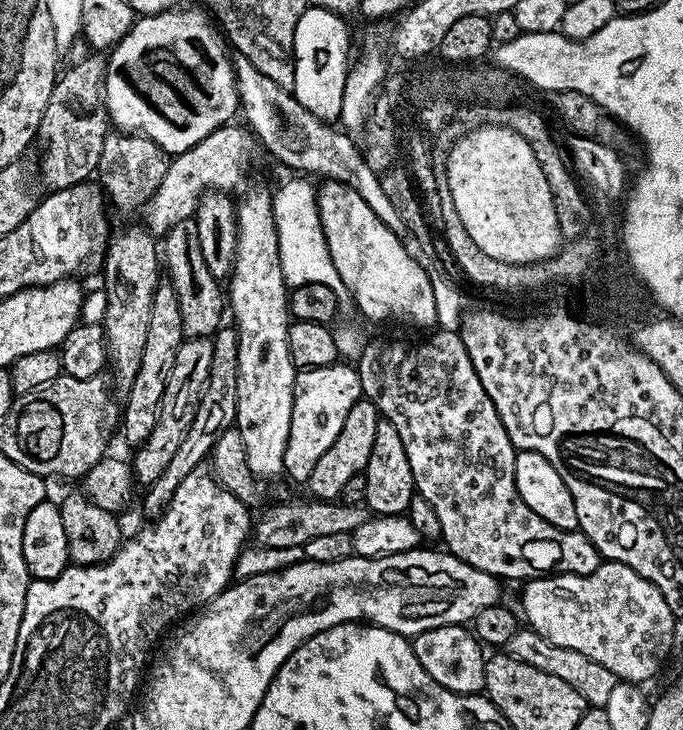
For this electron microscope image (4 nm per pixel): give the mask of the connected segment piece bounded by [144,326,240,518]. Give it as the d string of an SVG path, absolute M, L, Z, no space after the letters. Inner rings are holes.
M224 326L211 337L214 358L210 358L210 378L200 395L198 410L194 414L194 422L190 422L190 430L186 430L186 438L178 445L174 459L162 470L162 478L147 485L144 496L144 512L148 518L155 518L164 513L168 501L172 499L174 490L182 486L182 478L190 474L195 468L201 467L211 457L212 447L216 439L233 427L236 422L236 407L238 406L238 342L235 327Z

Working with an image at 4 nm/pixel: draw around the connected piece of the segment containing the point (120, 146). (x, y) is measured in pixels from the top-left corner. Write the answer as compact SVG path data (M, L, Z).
M109 131L106 142L102 142L99 187L106 193L111 207L113 204L120 212L139 213L147 205L148 199L156 193L158 186L162 186L169 159L169 153L161 150L150 138L131 132Z

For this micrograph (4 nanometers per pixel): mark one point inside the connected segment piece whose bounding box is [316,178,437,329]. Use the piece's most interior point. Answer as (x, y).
(383, 279)

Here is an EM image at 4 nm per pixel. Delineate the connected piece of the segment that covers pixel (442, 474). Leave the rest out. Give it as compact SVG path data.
M436 330L432 334L433 336L429 340L424 340L421 344L416 344L413 348L408 349L404 349L400 344L396 344L392 348L392 344L388 340L372 340L369 344L367 341L360 349L358 371L363 399L369 400L379 410L381 417L388 420L394 426L394 430L398 430L398 438L402 438L402 446L406 446L406 458L410 462L415 495L424 498L434 508L441 526L443 547L462 562L466 562L470 566L474 566L504 582L507 582L507 580L527 582L535 580L538 576L549 574L567 574L570 576L594 574L594 570L598 570L602 563L602 557L599 550L594 546L594 542L590 542L590 538L586 538L584 533L579 530L559 528L550 522L546 522L546 518L538 518L538 514L534 514L534 510L530 510L530 506L526 506L526 502L522 502L522 494L518 494L518 486L514 478L518 450L506 434L506 426L502 426L502 418L498 418L498 410L494 410L494 402L490 402L486 390L482 390L482 382L478 382L478 374L466 354L466 346L460 340L459 331Z

